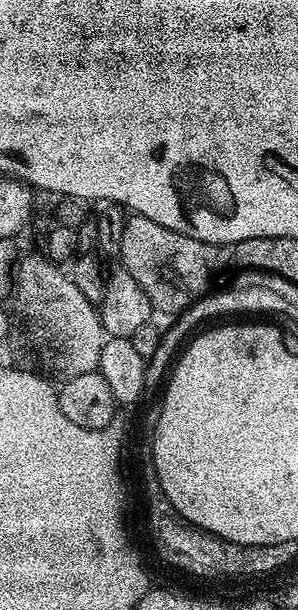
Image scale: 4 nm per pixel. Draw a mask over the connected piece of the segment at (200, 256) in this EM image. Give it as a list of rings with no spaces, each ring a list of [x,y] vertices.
[[[132,214],[120,230],[119,261],[138,279],[140,287],[148,293],[153,303],[165,302],[168,306],[185,308],[194,305],[209,293],[212,273],[221,251],[209,242],[194,240],[182,232],[162,228],[141,214]]]

